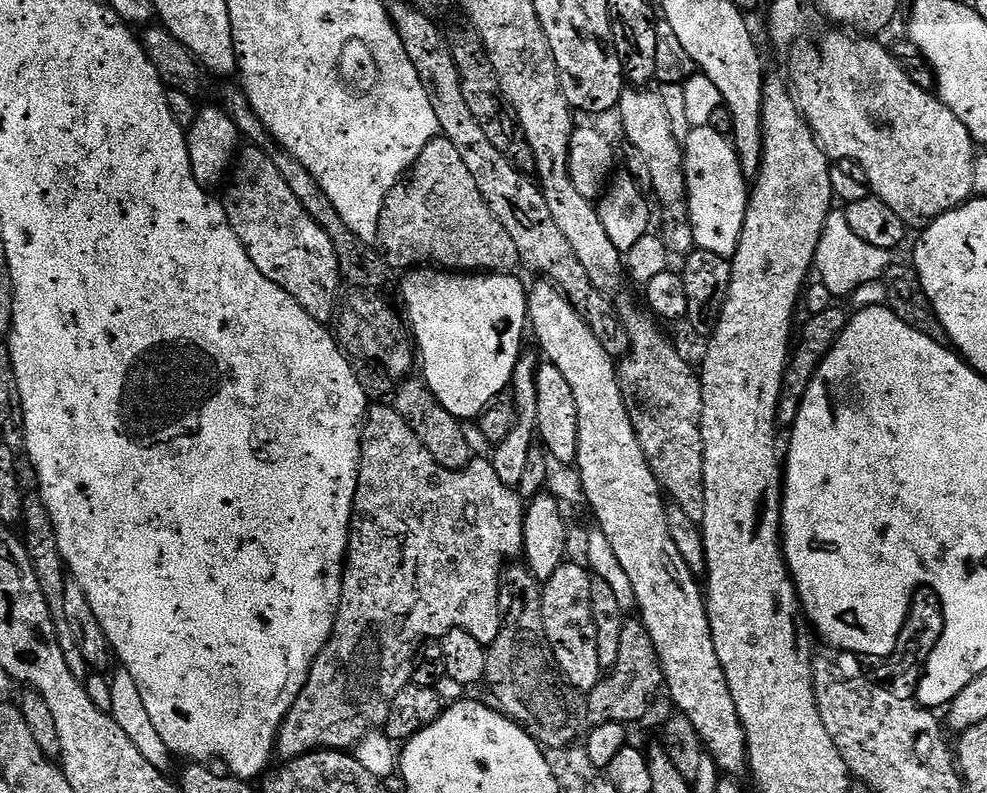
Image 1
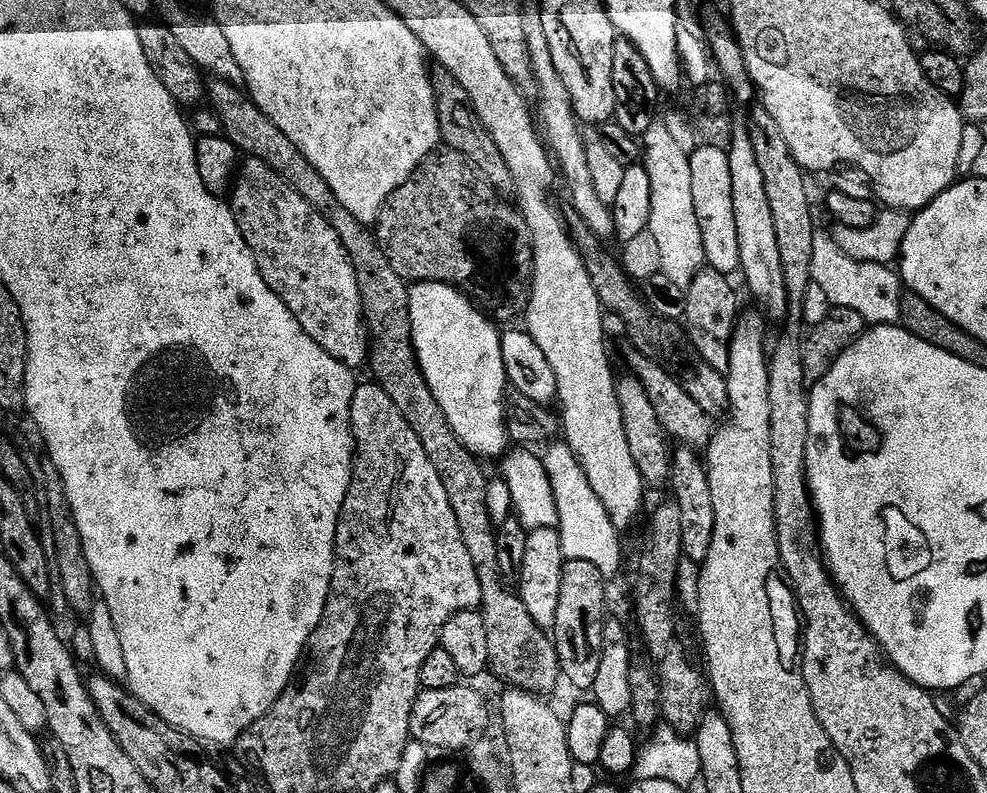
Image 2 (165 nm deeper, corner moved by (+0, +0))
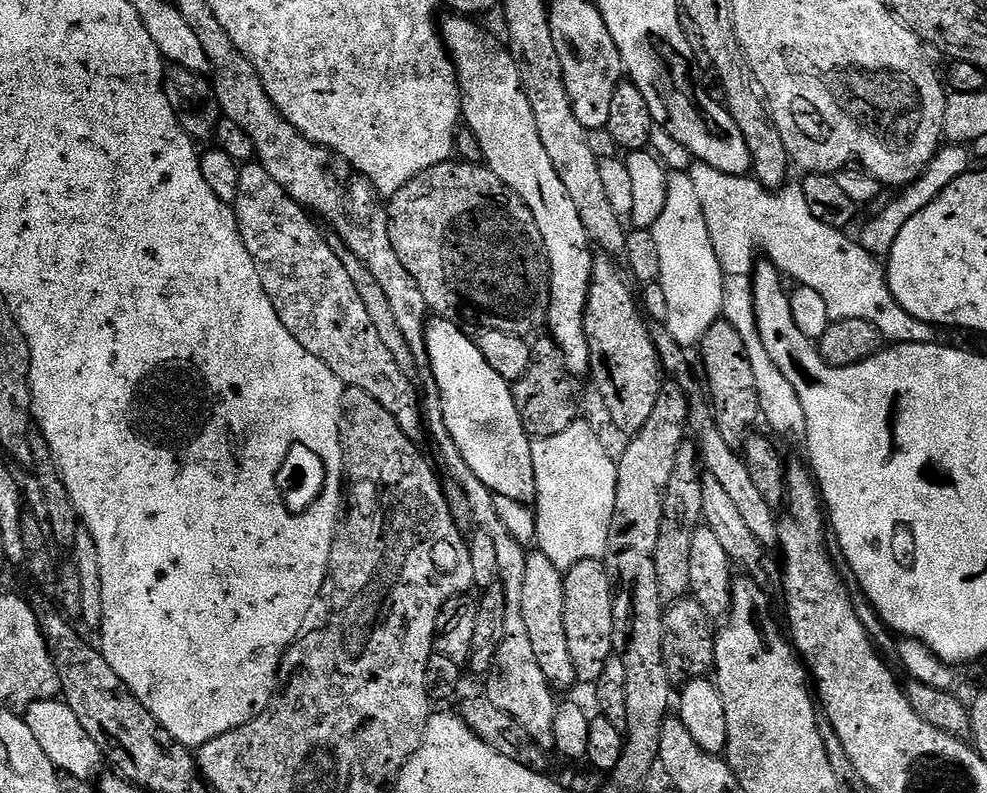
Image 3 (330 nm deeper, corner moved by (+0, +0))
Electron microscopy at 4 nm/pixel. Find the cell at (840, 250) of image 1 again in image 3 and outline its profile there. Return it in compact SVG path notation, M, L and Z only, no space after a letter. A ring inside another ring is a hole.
M954 144L951 146L941 147L936 153L936 157L926 166L926 170L912 184L906 184L903 188L895 193L896 196L858 235L858 242L865 248L871 256L877 258L887 258L892 252L894 242L898 242L898 234L902 234L902 226L906 226L906 222L910 222L910 218L914 218L914 214L918 214L922 210L926 210L926 206L930 206L930 202L934 202L934 198L938 198L938 194L942 194L942 190L946 190L946 186L950 186L950 182L954 182L959 176L969 171L970 152L963 144Z

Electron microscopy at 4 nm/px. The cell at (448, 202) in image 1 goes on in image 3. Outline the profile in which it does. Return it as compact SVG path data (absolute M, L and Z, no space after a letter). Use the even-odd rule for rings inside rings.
M449 162L439 164L422 174L418 174L406 186L402 186L386 204L388 210L388 229L390 242L394 246L394 254L410 270L410 278L418 282L418 290L422 290L422 298L426 298L429 309L439 319L449 320L463 326L465 329L480 328L484 332L505 332L525 338L531 337L535 328L543 329L548 318L550 306L550 270L548 269L548 255L544 253L542 234L538 234L538 226L534 222L534 214L522 202L522 198L508 184L498 178L483 163L480 162Z

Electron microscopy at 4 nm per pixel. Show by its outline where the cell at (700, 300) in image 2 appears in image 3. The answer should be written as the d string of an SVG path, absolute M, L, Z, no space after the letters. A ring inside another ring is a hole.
M721 318L714 326L710 326L708 333L700 339L698 351L700 360L704 363L704 376L708 379L707 395L710 397L710 407L716 417L718 434L722 434L726 446L737 450L743 449L744 443L755 429L752 427L755 426L756 420L761 419L761 412L754 371L750 366L742 336L734 330L734 326Z

